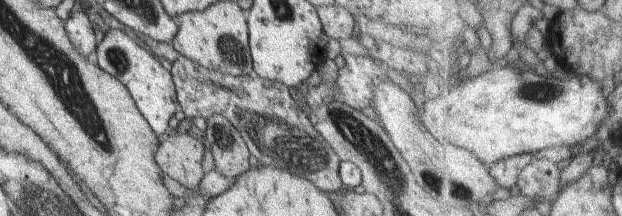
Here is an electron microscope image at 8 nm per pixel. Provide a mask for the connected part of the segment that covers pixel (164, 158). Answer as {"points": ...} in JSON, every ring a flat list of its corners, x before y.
{"points":[[170,131,162,140,155,153,155,161,160,169,180,185,184,185,188,190,196,190,201,179,205,176,202,170,202,157,204,155,204,145,195,137,187,133,179,135,175,131]]}

